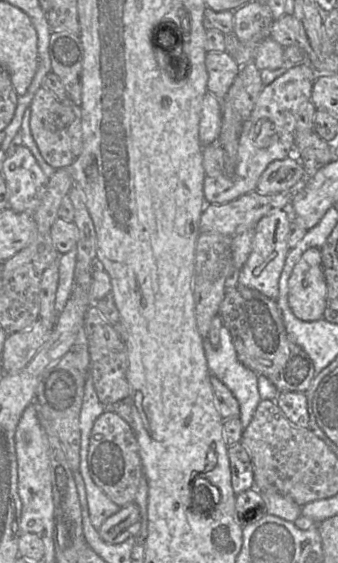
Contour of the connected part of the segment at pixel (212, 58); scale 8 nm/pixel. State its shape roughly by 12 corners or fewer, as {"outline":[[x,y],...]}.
{"outline":[[225,50],[208,52],[207,91],[222,101],[241,67]]}

